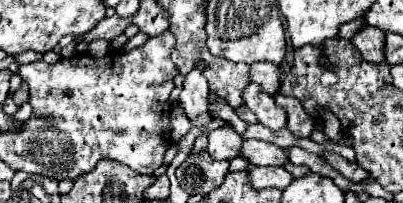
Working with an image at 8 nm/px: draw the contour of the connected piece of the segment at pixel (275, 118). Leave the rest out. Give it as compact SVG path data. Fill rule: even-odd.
M249 84L243 90L243 102L257 116L257 120L263 126L271 128L273 132L277 132L277 130L281 130L281 128L287 126L287 114L285 114L285 110L277 108L273 96L261 92L257 84Z

